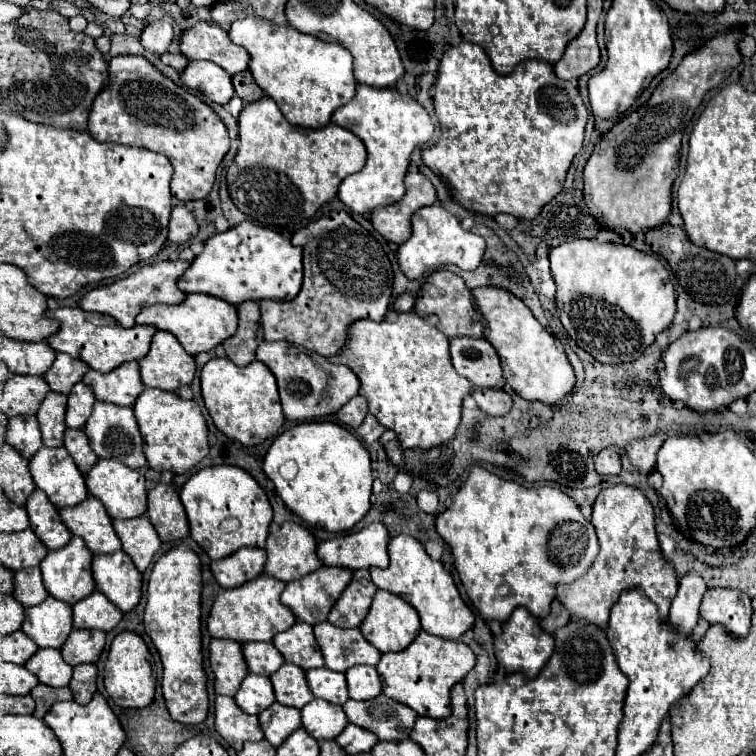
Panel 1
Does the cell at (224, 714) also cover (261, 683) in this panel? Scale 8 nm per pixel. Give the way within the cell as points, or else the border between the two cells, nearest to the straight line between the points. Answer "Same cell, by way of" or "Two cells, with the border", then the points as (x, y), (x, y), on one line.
Two cells, with the border (234, 697), (235, 701), (238, 703), (238, 706), (243, 711), (245, 711), (245, 713), (249, 713), (249, 715), (258, 716)

